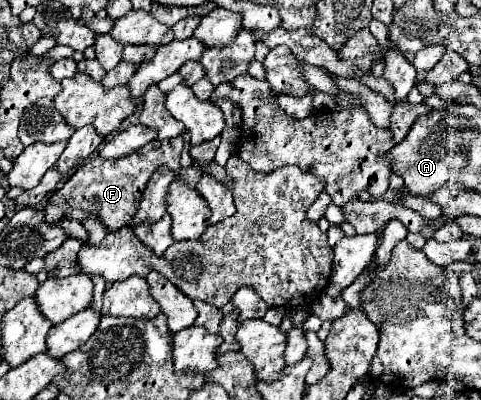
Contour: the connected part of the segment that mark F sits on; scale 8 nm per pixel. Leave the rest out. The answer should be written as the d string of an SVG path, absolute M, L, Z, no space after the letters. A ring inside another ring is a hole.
M173 137L173 139L163 139L163 141L151 141L147 143L145 147L141 147L139 151L133 151L121 159L101 159L101 157L91 157L85 165L81 165L75 175L59 189L55 191L47 205L45 205L45 219L47 223L61 223L63 217L67 219L77 219L77 221L83 221L83 217L87 217L89 213L95 213L103 225L109 227L109 231L117 231L119 227L123 225L129 225L133 215L139 211L139 201L141 201L141 195L151 179L151 175L161 167L161 165L167 165L167 167L175 167L175 171L179 169L179 177L183 181L189 183L189 187L195 187L197 181L199 181L199 175L203 171L207 171L209 175L213 175L215 179L219 179L221 183L229 183L231 185L231 179L227 177L225 169L221 165L217 165L215 161L207 163L203 169L199 165L191 167L191 169L183 169L179 165L179 159L181 159L181 153L183 153L183 137Z

